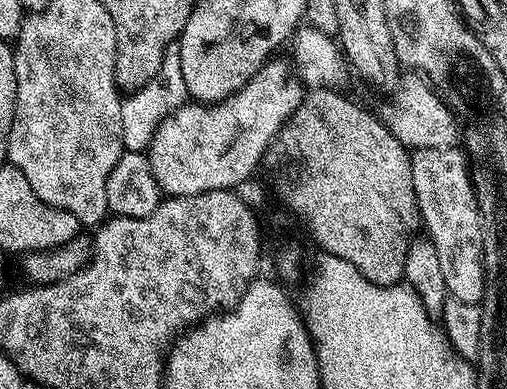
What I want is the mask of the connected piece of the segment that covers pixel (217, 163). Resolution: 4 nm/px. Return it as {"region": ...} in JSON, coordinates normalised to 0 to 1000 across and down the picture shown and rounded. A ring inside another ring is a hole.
{"region":[[[550,152],[529,154],[483,224],[452,252],[430,257],[426,267],[365,265],[333,293],[318,324],[310,324],[286,398],[316,496],[341,506],[464,488],[473,481],[469,473],[483,470],[501,447],[503,429],[509,434],[517,424],[527,378],[538,368],[554,324],[562,324],[562,314],[582,290],[586,272],[594,272],[602,244],[602,219],[584,177]]]}

